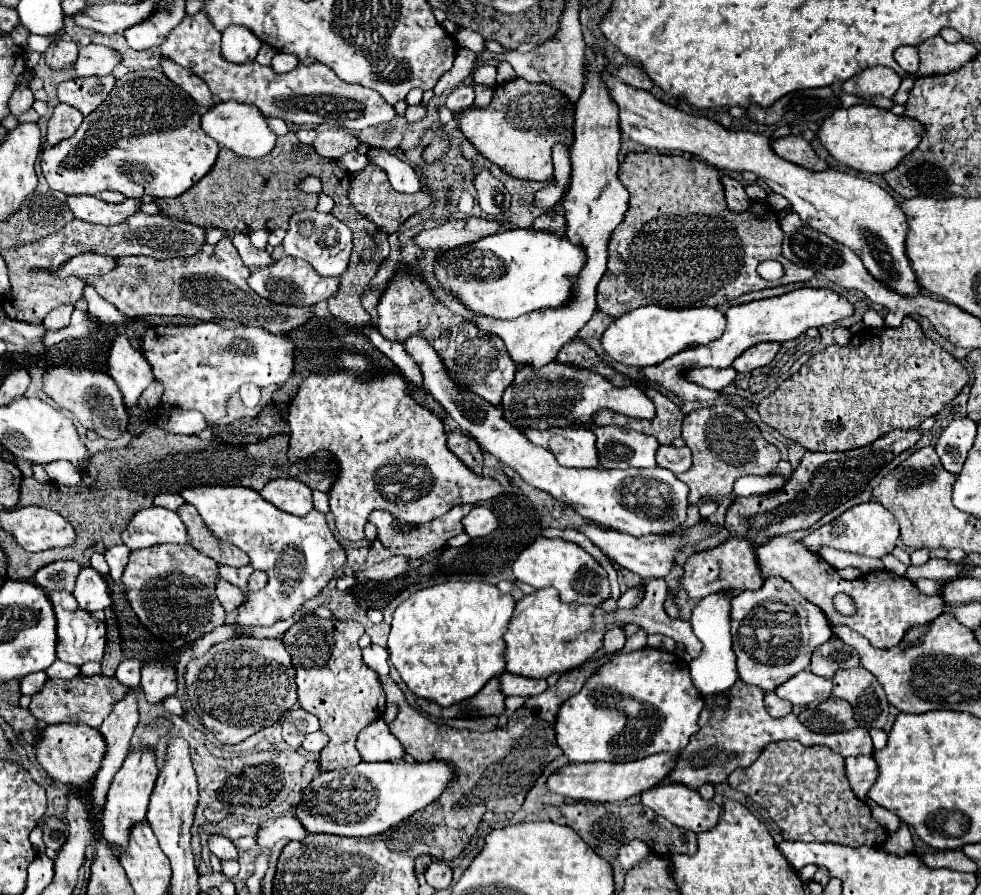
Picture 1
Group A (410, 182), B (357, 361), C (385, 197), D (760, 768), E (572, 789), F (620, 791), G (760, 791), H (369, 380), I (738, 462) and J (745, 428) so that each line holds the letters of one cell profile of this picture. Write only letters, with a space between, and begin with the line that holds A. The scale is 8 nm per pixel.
A
B H
C
D G
E F
I J

